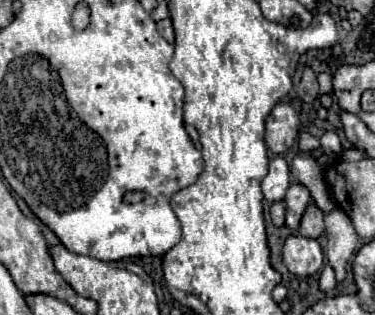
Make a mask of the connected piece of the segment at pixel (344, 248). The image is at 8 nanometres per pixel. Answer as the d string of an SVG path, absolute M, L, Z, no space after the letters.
M337 207L329 215L325 215L327 225L327 259L329 265L335 269L337 281L343 283L347 277L347 259L349 253L355 251L357 245L357 233L353 229L351 219Z

